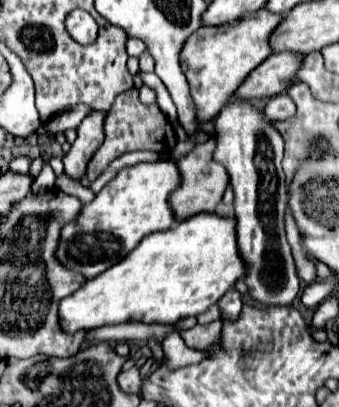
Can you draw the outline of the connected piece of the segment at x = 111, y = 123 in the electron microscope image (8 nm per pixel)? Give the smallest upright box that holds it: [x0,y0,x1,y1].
[86,88,176,182]

